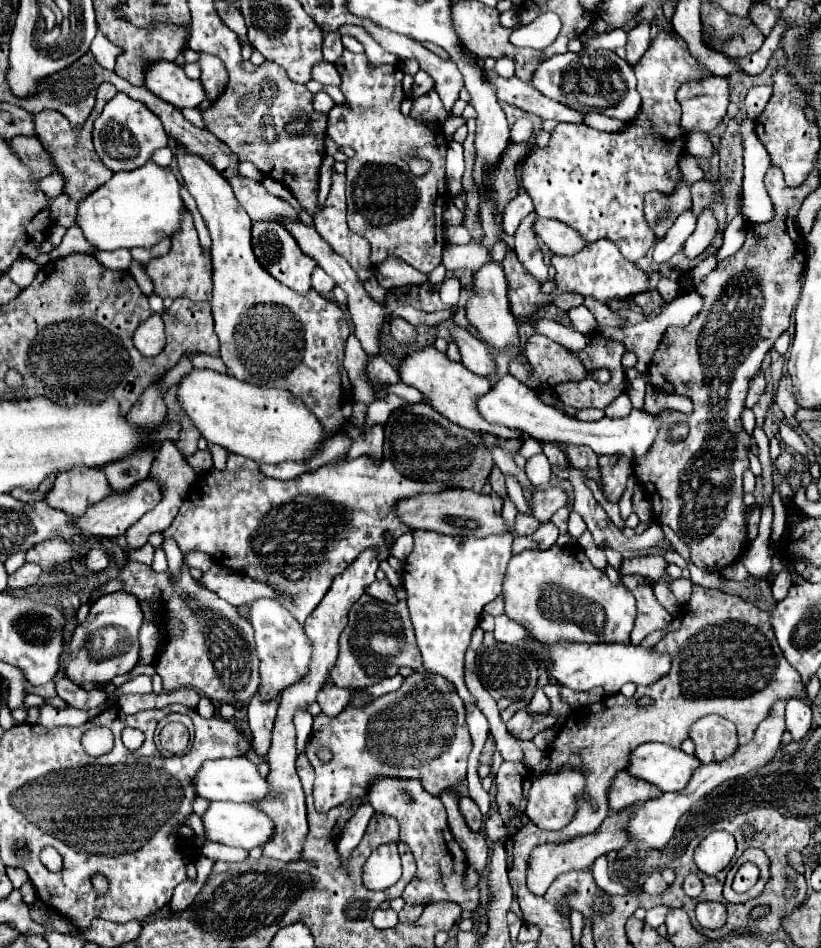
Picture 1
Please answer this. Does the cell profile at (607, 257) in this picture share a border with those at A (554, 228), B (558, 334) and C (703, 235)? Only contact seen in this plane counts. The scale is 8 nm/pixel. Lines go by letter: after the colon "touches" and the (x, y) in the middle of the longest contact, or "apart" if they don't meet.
A: touches (567, 255)
B: apart
C: apart

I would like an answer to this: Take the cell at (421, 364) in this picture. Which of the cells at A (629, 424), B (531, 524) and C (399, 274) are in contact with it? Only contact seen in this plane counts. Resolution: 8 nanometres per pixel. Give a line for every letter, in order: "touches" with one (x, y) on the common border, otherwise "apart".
A: touches (491, 422)
B: apart
C: apart

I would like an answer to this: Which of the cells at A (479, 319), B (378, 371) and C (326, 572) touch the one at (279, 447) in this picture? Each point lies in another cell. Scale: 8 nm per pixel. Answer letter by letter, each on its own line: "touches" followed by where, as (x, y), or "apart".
A: apart
B: apart
C: touches (244, 457)

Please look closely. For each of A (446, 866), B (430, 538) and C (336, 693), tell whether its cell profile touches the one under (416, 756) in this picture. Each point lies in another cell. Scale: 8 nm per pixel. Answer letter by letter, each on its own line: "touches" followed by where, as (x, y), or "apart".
A: touches (402, 779)
B: touches (448, 681)
C: touches (335, 715)

